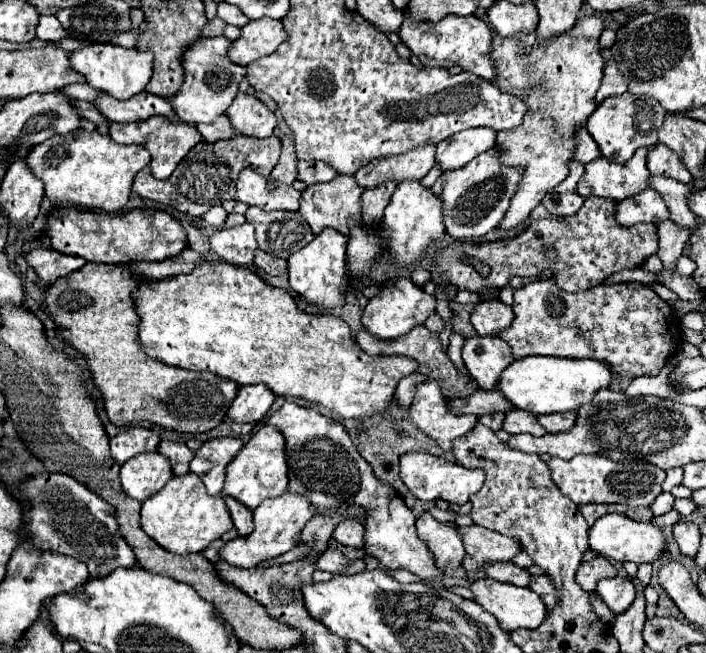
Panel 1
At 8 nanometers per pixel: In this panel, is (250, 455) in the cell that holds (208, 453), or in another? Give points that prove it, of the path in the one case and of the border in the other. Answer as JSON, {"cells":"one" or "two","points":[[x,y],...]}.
{"cells":"two","points":[[222,495],[227,466],[241,451],[245,440]]}

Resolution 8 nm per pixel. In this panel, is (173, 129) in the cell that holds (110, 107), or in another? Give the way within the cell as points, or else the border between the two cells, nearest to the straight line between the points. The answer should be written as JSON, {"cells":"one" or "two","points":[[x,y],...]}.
{"cells":"two","points":[[108,123],[140,122],[146,120],[148,117],[158,115],[168,117],[168,119],[178,119]]}

